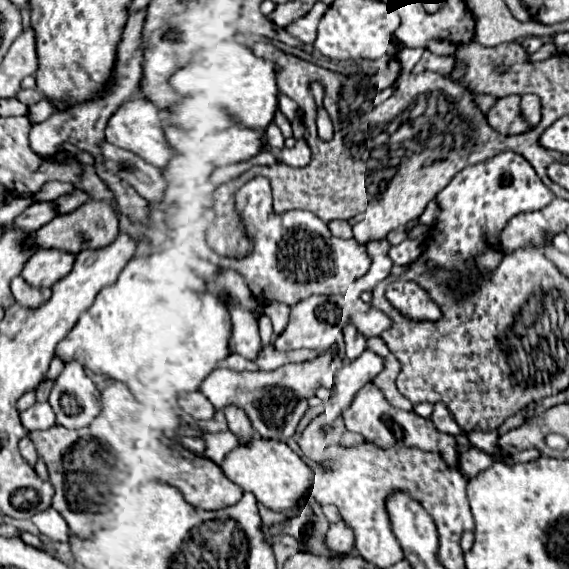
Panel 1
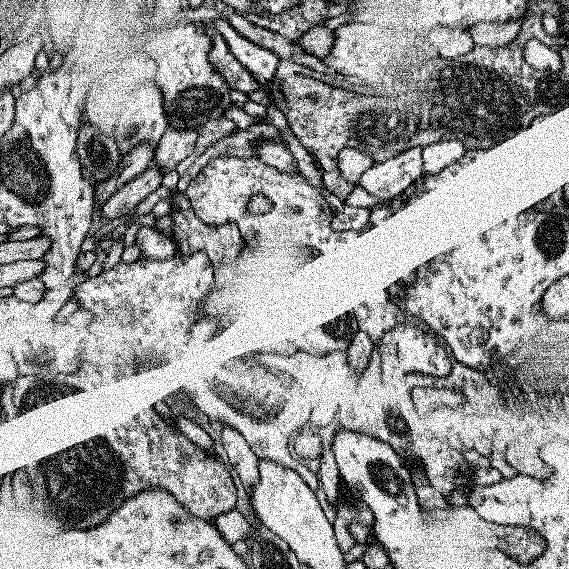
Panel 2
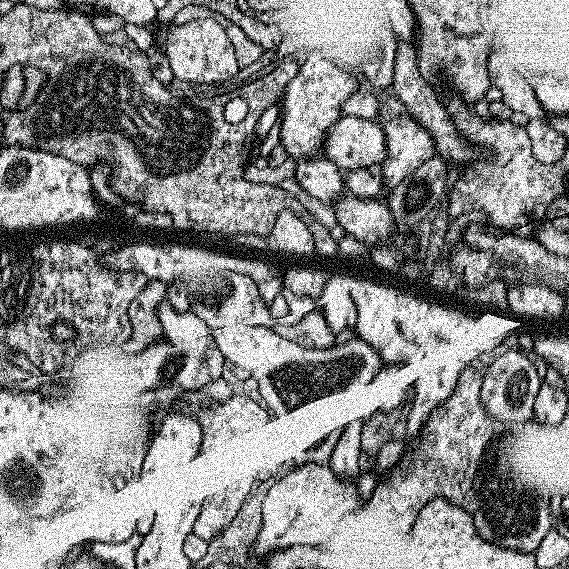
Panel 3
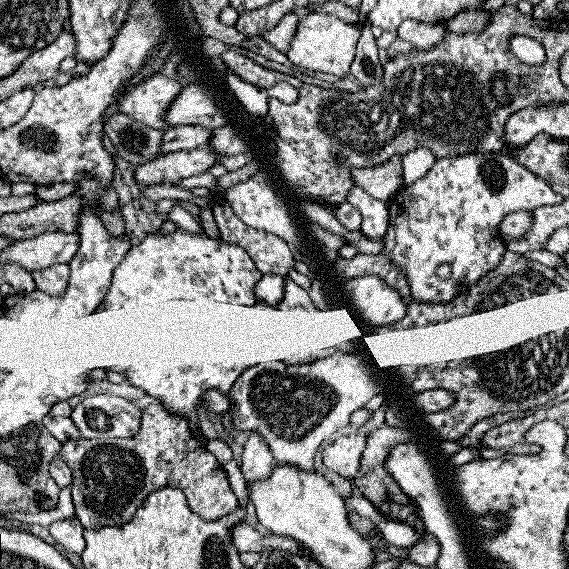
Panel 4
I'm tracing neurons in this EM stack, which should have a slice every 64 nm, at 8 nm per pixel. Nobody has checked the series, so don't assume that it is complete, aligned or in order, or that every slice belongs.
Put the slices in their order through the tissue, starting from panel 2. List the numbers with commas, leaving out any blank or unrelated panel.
2, 4, 3, 1

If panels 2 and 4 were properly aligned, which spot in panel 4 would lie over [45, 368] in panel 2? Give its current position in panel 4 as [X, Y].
[107, 434]

